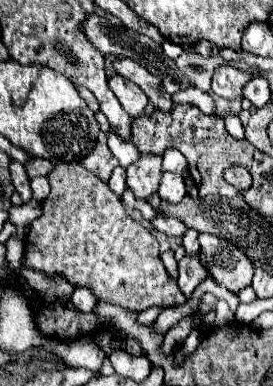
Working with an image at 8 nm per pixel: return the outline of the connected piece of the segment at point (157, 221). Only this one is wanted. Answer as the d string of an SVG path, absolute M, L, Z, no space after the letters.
M155 216L151 220L151 226L159 232L165 232L165 234L173 234L173 236L183 236L185 234L185 224L177 218L169 218L169 216Z

